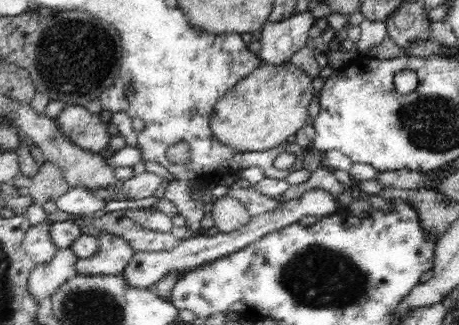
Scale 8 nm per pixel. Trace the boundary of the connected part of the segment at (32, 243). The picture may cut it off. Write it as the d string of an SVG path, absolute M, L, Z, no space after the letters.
M45 220L35 226L30 226L24 234L23 250L35 265L49 262L60 250L52 241L51 224L51 221Z

